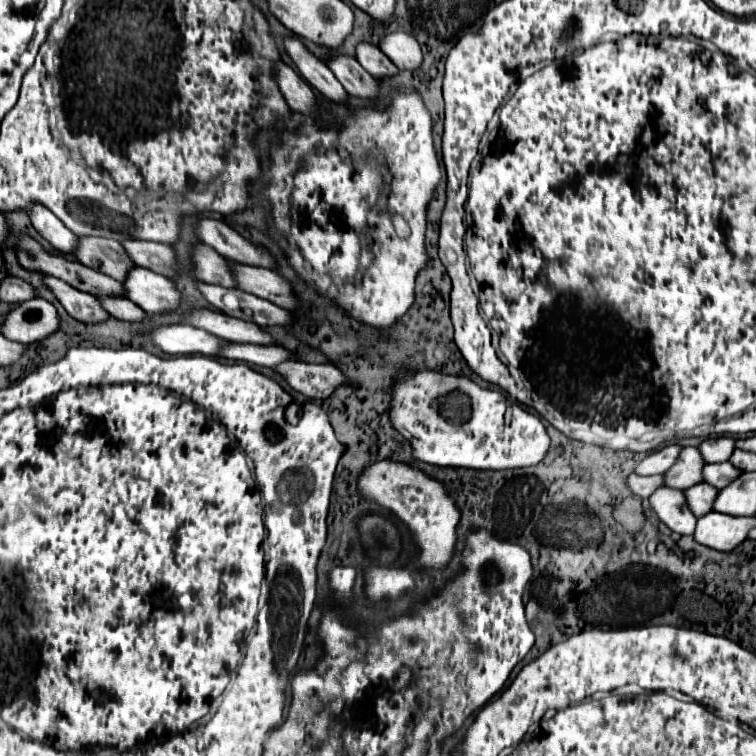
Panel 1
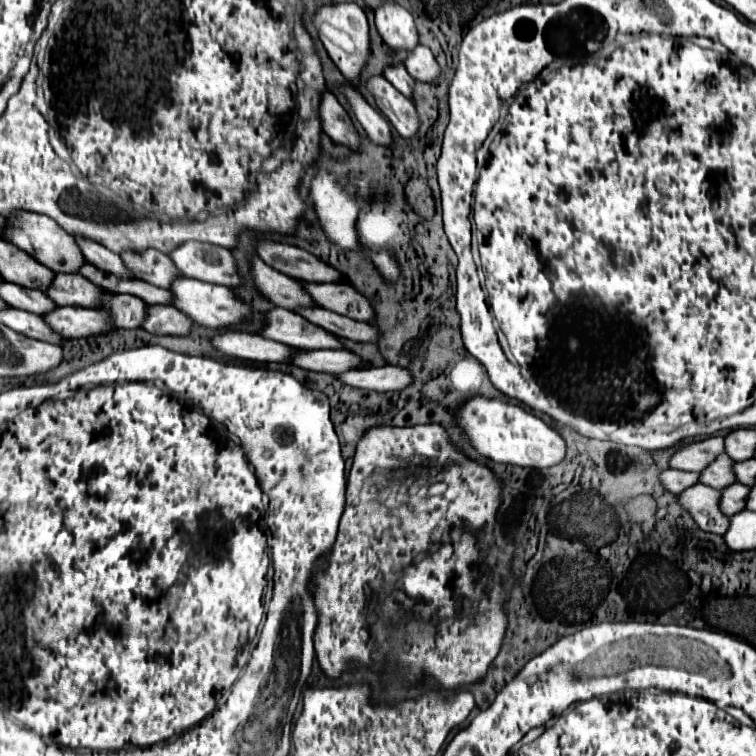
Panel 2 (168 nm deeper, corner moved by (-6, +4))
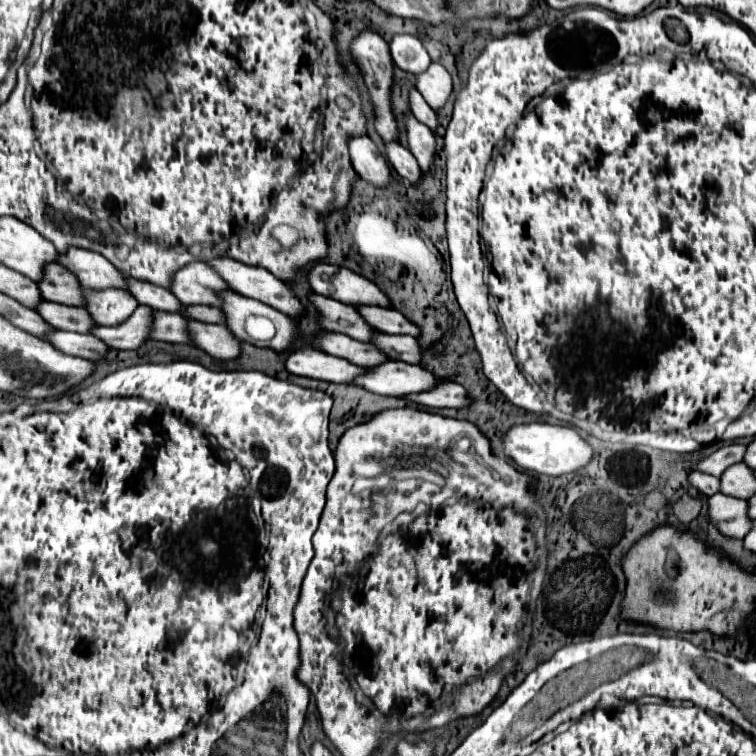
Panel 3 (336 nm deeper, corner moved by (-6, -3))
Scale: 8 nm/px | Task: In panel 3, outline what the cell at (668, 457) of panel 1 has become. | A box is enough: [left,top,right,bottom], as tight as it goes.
[694,443,746,477]

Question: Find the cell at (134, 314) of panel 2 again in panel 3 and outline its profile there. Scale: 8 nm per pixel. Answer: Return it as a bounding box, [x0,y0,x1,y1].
[152,311,190,343]

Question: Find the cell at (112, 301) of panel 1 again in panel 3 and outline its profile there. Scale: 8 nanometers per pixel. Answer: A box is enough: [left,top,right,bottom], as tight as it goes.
[188,321,240,359]

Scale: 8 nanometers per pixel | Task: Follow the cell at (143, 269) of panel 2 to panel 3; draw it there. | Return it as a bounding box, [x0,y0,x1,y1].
[168,261,224,305]

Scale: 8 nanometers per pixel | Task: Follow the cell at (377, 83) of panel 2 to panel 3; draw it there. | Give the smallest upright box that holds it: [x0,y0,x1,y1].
[404,111,434,171]

